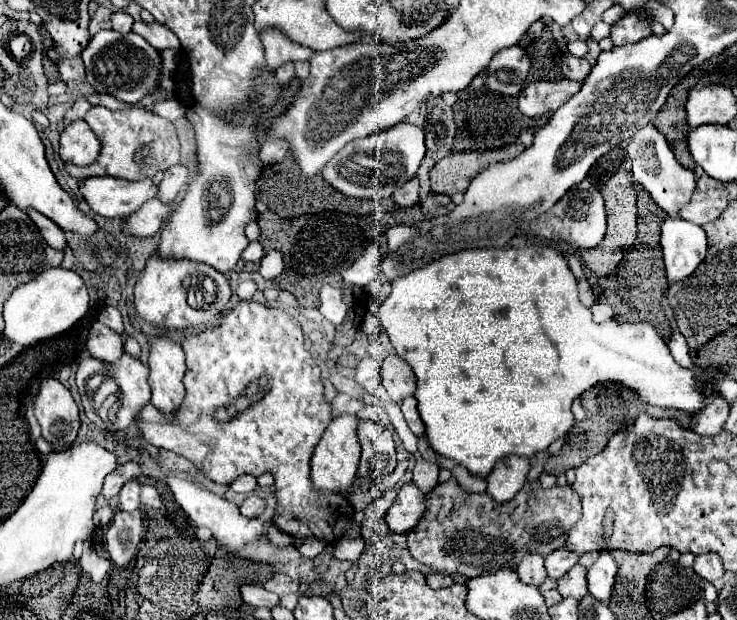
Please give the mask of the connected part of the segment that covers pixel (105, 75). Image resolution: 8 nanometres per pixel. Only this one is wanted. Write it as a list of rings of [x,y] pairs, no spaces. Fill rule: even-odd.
[[[101,30],[91,38],[81,56],[87,68],[87,80],[93,84],[93,90],[111,94],[121,102],[137,104],[149,92],[149,88],[157,84],[159,56],[147,44],[147,40],[135,32],[121,34],[115,30]]]

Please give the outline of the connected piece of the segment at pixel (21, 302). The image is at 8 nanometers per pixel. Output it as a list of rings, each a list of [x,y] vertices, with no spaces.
[[[49,268],[41,272],[35,280],[19,286],[13,296],[3,306],[5,336],[21,346],[33,346],[35,342],[53,338],[69,330],[77,320],[81,320],[89,310],[89,294],[83,278],[75,270]]]

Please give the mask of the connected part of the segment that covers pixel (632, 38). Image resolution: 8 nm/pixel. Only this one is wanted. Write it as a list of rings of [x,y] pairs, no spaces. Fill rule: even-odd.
[[[629,12],[611,26],[611,40],[615,46],[639,42],[651,34],[651,18],[645,12]]]

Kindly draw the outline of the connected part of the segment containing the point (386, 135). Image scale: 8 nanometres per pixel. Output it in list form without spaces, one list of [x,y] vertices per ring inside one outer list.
[[[401,122],[389,130],[373,132],[373,136],[349,142],[323,168],[323,178],[333,188],[351,198],[391,198],[395,188],[403,186],[417,174],[423,156],[425,156],[423,128],[409,122]]]

